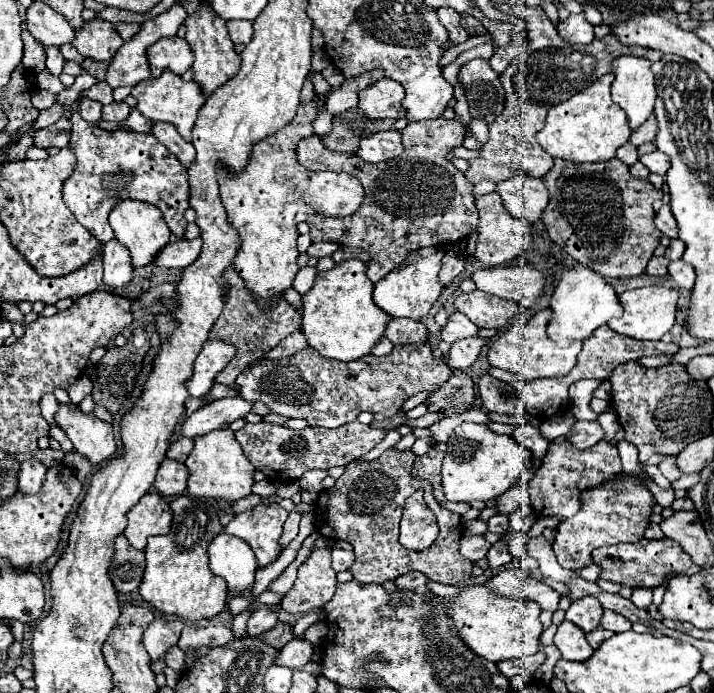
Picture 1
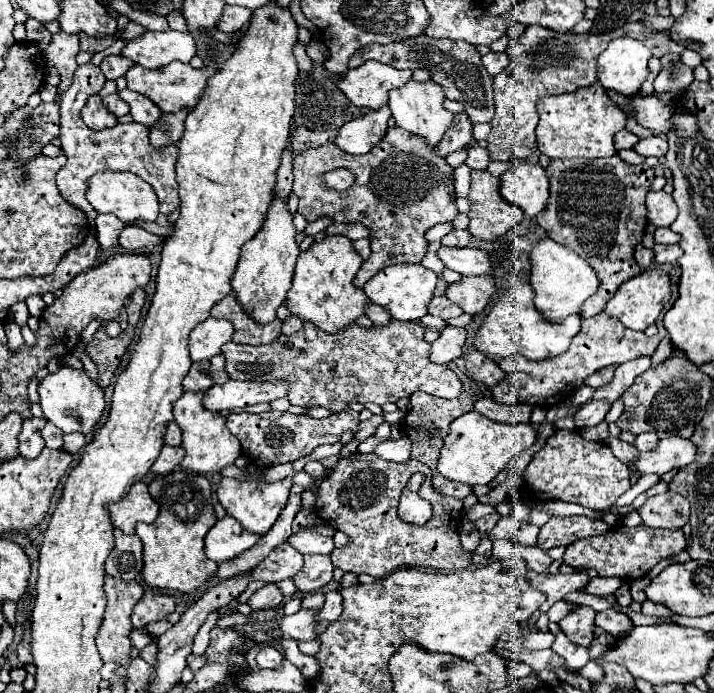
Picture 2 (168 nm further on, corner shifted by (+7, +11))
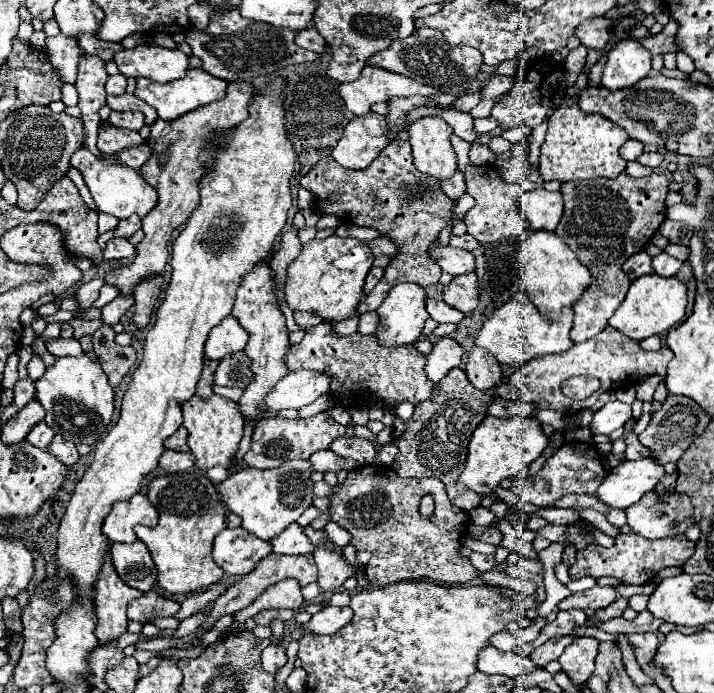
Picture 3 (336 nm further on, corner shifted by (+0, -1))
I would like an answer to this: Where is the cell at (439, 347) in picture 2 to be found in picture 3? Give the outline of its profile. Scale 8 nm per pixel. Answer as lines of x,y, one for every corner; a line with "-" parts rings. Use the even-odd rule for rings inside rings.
441,338
431,354
427,356
427,364
425,364
425,372
429,376
429,380
439,382
451,368
457,368
461,364
461,356
463,356
463,346
453,340
453,338

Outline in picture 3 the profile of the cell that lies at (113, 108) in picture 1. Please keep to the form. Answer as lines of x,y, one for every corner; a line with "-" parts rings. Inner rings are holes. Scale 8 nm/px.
111,112
109,124
117,128
127,128
127,130
141,130
143,114
141,112

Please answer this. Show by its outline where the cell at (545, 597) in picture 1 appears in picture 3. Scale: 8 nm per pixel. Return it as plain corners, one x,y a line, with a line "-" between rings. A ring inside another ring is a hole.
593,586
591,590
577,592
567,596
565,600
559,602
559,610
571,610
571,608
581,608
581,610
599,610
609,606
613,600
617,600
617,594
611,586

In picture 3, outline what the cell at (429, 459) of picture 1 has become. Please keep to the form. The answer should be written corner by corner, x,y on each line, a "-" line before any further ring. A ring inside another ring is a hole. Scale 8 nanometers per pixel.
453,368
441,382
439,382
437,396
427,402
415,406
415,412
409,420
401,422
395,418
393,424
393,442
399,448
399,454
393,462
393,470
399,476
415,476
415,478
439,478
447,486
449,500
459,506
461,510
473,510
481,504
481,496
459,486
457,476
463,472
467,444
471,440
473,430
483,422
487,416
487,408
493,402
493,396
473,388
461,368

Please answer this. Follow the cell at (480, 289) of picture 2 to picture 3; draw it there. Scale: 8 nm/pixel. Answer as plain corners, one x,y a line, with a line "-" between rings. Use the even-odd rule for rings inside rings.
473,272
457,276
449,286
445,286
443,300
449,306
457,308
459,312
471,314
479,304
479,282
477,282
477,276

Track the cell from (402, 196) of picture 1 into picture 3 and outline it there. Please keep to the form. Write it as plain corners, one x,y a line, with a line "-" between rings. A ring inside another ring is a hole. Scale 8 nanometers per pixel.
391,140
365,170
343,168
327,156
319,160
311,172
299,180
299,184
315,196
315,208
321,214
333,214
355,226
375,228
397,246
397,254
385,268
383,278
359,304
357,310
361,314
377,310
387,292
399,282
415,282
421,286
439,282
441,268
437,268
437,262
429,256
429,248
437,242
439,232
449,226
457,204
441,192
441,184
433,180
433,176
425,176
413,168
409,142

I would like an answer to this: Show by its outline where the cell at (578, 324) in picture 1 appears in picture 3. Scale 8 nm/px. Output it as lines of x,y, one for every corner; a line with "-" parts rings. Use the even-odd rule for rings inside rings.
539,230
529,236
520,237
517,261
520,265
519,275
525,292
529,294
531,302
547,320
561,318
563,308
573,306
593,280
589,268
585,268
577,260
575,252
561,238
557,238
553,232
547,232
547,230

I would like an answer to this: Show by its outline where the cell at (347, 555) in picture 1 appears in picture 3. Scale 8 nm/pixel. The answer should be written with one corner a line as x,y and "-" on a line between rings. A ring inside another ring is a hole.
289,524
277,538
271,540
273,552
279,554
295,554
295,556
305,556
315,552
315,544
307,538
305,530
299,524

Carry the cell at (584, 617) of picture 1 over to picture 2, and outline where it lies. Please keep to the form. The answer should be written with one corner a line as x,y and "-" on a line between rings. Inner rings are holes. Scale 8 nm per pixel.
578,606
564,620
560,620
558,626
574,644
590,648
590,642
594,640
594,628
596,628
594,616
596,612
590,606

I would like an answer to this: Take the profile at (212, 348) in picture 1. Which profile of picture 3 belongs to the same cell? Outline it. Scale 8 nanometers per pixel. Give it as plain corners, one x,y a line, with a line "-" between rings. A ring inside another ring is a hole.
227,316
219,326
215,326
209,332
209,338
205,342
205,356
209,360
221,360
231,352
243,350
247,344
247,338
249,336
241,328
241,324
233,316

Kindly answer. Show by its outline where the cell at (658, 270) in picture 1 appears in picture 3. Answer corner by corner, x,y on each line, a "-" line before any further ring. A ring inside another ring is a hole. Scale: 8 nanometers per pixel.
641,250
641,252
633,254
633,256
625,262
623,270
627,272
627,276
629,276
631,280
635,280
635,278
639,278
639,276
645,276
645,274
653,274
651,256
649,256
645,250

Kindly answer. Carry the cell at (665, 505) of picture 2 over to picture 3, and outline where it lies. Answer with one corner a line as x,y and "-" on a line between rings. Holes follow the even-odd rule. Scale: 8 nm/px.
655,492
651,496
647,494
637,504
629,506
625,514
631,530
649,540
681,536
695,524
693,504
689,496
683,494
671,494
665,498

